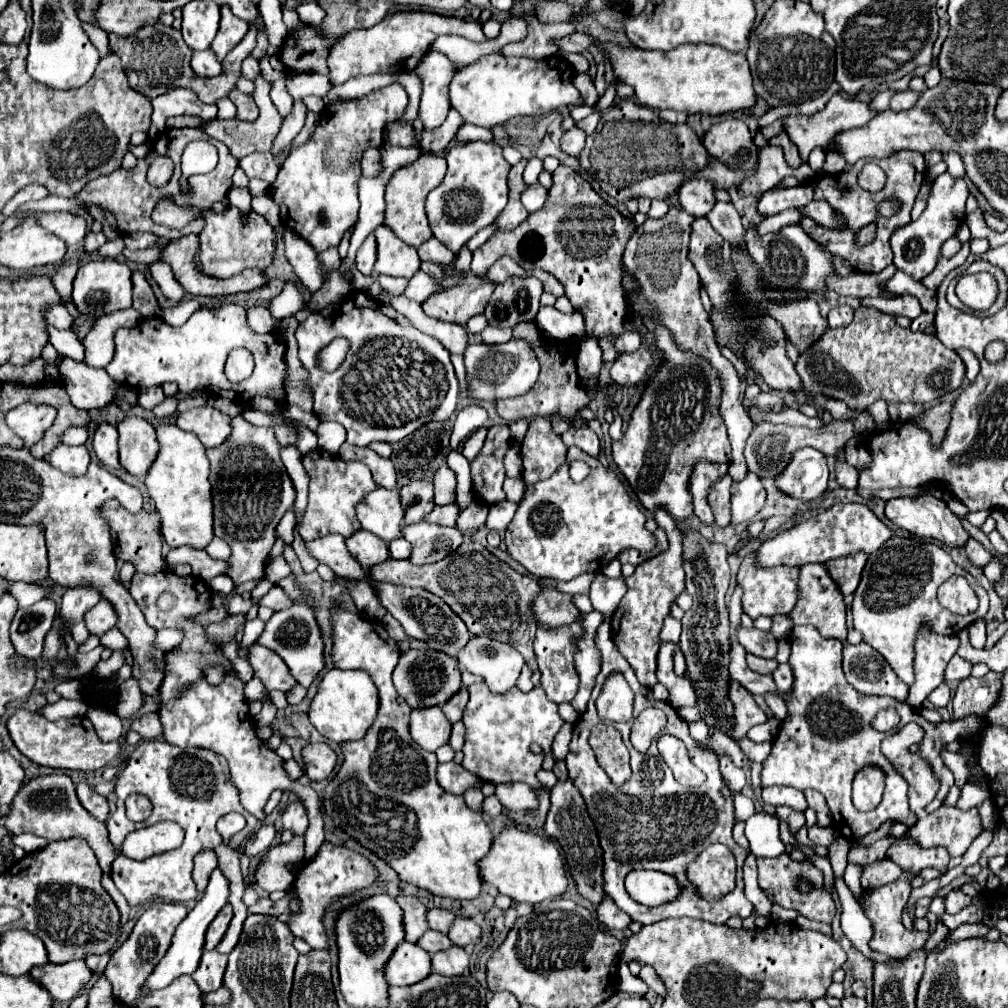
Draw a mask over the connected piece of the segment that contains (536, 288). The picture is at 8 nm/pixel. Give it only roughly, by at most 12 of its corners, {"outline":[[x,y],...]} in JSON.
{"outline":[[538,278],[498,284],[484,316],[490,326],[512,328],[536,318]]}

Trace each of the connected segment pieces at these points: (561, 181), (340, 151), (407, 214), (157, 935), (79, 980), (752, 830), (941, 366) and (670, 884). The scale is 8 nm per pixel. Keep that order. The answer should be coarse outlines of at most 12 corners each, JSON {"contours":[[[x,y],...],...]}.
{"contours":[[[568,166],[546,204],[474,250],[562,282],[586,334],[624,330],[622,252],[636,230]],[[402,84],[330,104],[270,196],[316,252],[358,220],[360,160]],[[422,154],[386,186],[384,224],[418,248],[428,228],[426,194],[446,176],[446,160]],[[154,904],[104,970],[116,1000],[166,954],[186,918],[184,904]],[[84,960],[36,966],[30,976],[54,1000],[70,1002],[88,986]],[[774,814],[746,820],[750,854],[772,858],[784,852]],[[858,306],[796,360],[804,398],[932,402],[966,366]],[[634,870],[628,894],[644,906],[676,900],[680,884],[656,870]]]}

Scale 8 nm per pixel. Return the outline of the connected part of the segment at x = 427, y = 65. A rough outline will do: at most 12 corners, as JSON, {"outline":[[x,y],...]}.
{"outline":[[428,52],[420,118],[426,130],[450,110],[448,84],[460,70],[442,52]]}

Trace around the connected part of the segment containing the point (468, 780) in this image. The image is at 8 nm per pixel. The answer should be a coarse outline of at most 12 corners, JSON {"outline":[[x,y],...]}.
{"outline":[[454,762],[438,764],[438,784],[462,796],[482,788],[472,772]]}

